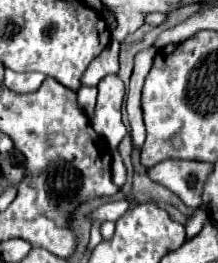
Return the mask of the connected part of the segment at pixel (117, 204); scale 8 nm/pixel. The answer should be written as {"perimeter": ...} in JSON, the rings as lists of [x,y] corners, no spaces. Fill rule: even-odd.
{"perimeter":[[[118,199],[118,201],[110,201],[102,207],[98,207],[92,217],[98,219],[98,221],[116,221],[124,213],[126,213],[126,199]]]}

